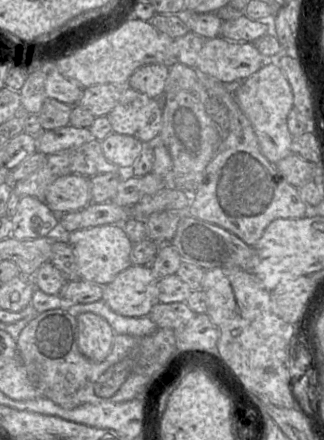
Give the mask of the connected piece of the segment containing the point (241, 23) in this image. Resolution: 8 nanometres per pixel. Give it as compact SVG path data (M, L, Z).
M243 15L239 18L223 21L220 37L232 42L255 42L271 32L269 21L256 21Z

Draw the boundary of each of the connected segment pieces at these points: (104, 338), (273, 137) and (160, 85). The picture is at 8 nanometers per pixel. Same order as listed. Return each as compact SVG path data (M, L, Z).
M93 312L80 313L76 318L80 351L92 361L105 360L113 345L113 328L106 319Z
M266 61L257 72L242 82L234 95L249 119L257 136L260 150L266 159L276 164L291 154L293 136L289 132L287 118L293 109L293 93L277 61Z
M153 63L138 68L129 78L127 86L151 98L160 98L164 94L169 67Z

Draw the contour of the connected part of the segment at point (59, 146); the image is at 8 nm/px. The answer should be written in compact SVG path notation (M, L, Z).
M69 124L52 130L43 130L36 136L36 150L48 156L62 150L79 147L92 139L94 138L90 128Z

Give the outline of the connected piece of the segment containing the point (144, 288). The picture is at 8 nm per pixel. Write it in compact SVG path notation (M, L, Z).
M131 265L103 286L102 299L121 315L147 316L158 302L158 279L151 266Z

